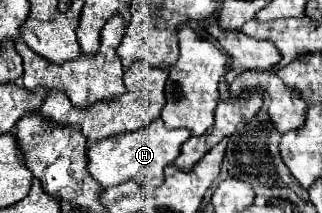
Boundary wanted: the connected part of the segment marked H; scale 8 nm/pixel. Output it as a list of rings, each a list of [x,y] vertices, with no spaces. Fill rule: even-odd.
[[[156,118],[148,126],[134,130],[130,134],[116,134],[116,136],[104,138],[102,142],[92,142],[88,148],[88,158],[90,158],[88,172],[104,188],[120,184],[118,186],[122,186],[122,194],[126,196],[134,194],[140,186],[157,188],[156,186],[160,186],[162,176],[164,176],[164,166],[176,160],[176,156],[180,154],[180,146],[190,136],[192,132],[188,128],[166,128],[162,118]],[[141,176],[146,176],[148,182],[143,182]]]

